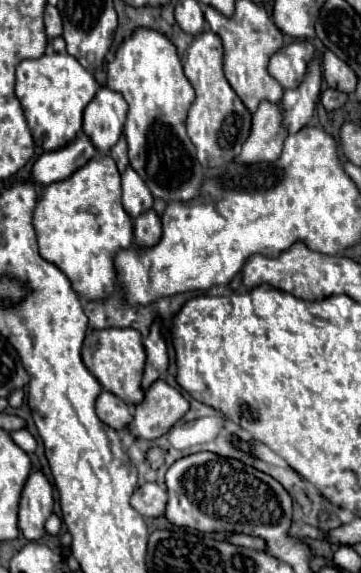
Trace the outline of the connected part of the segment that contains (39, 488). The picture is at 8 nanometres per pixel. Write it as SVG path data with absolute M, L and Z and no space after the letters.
M33 471L25 483L19 505L19 531L27 541L45 535L45 521L53 513L53 487L41 471Z

